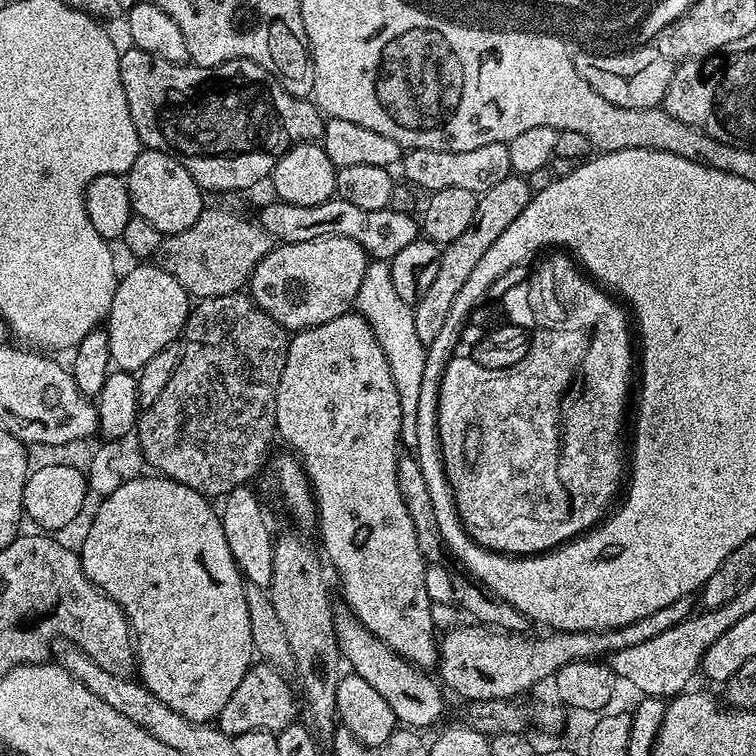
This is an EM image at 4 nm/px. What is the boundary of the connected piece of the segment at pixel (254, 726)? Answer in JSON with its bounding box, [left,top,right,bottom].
[218,662,297,737]

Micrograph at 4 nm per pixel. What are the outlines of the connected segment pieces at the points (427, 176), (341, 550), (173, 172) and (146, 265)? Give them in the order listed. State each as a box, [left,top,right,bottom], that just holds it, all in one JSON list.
[[403,142,513,194],[276,314,438,670],[126,148,206,236],[106,262,190,374]]

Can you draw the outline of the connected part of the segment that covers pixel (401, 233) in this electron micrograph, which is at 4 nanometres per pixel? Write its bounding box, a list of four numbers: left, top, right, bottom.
[258,198,418,261]

